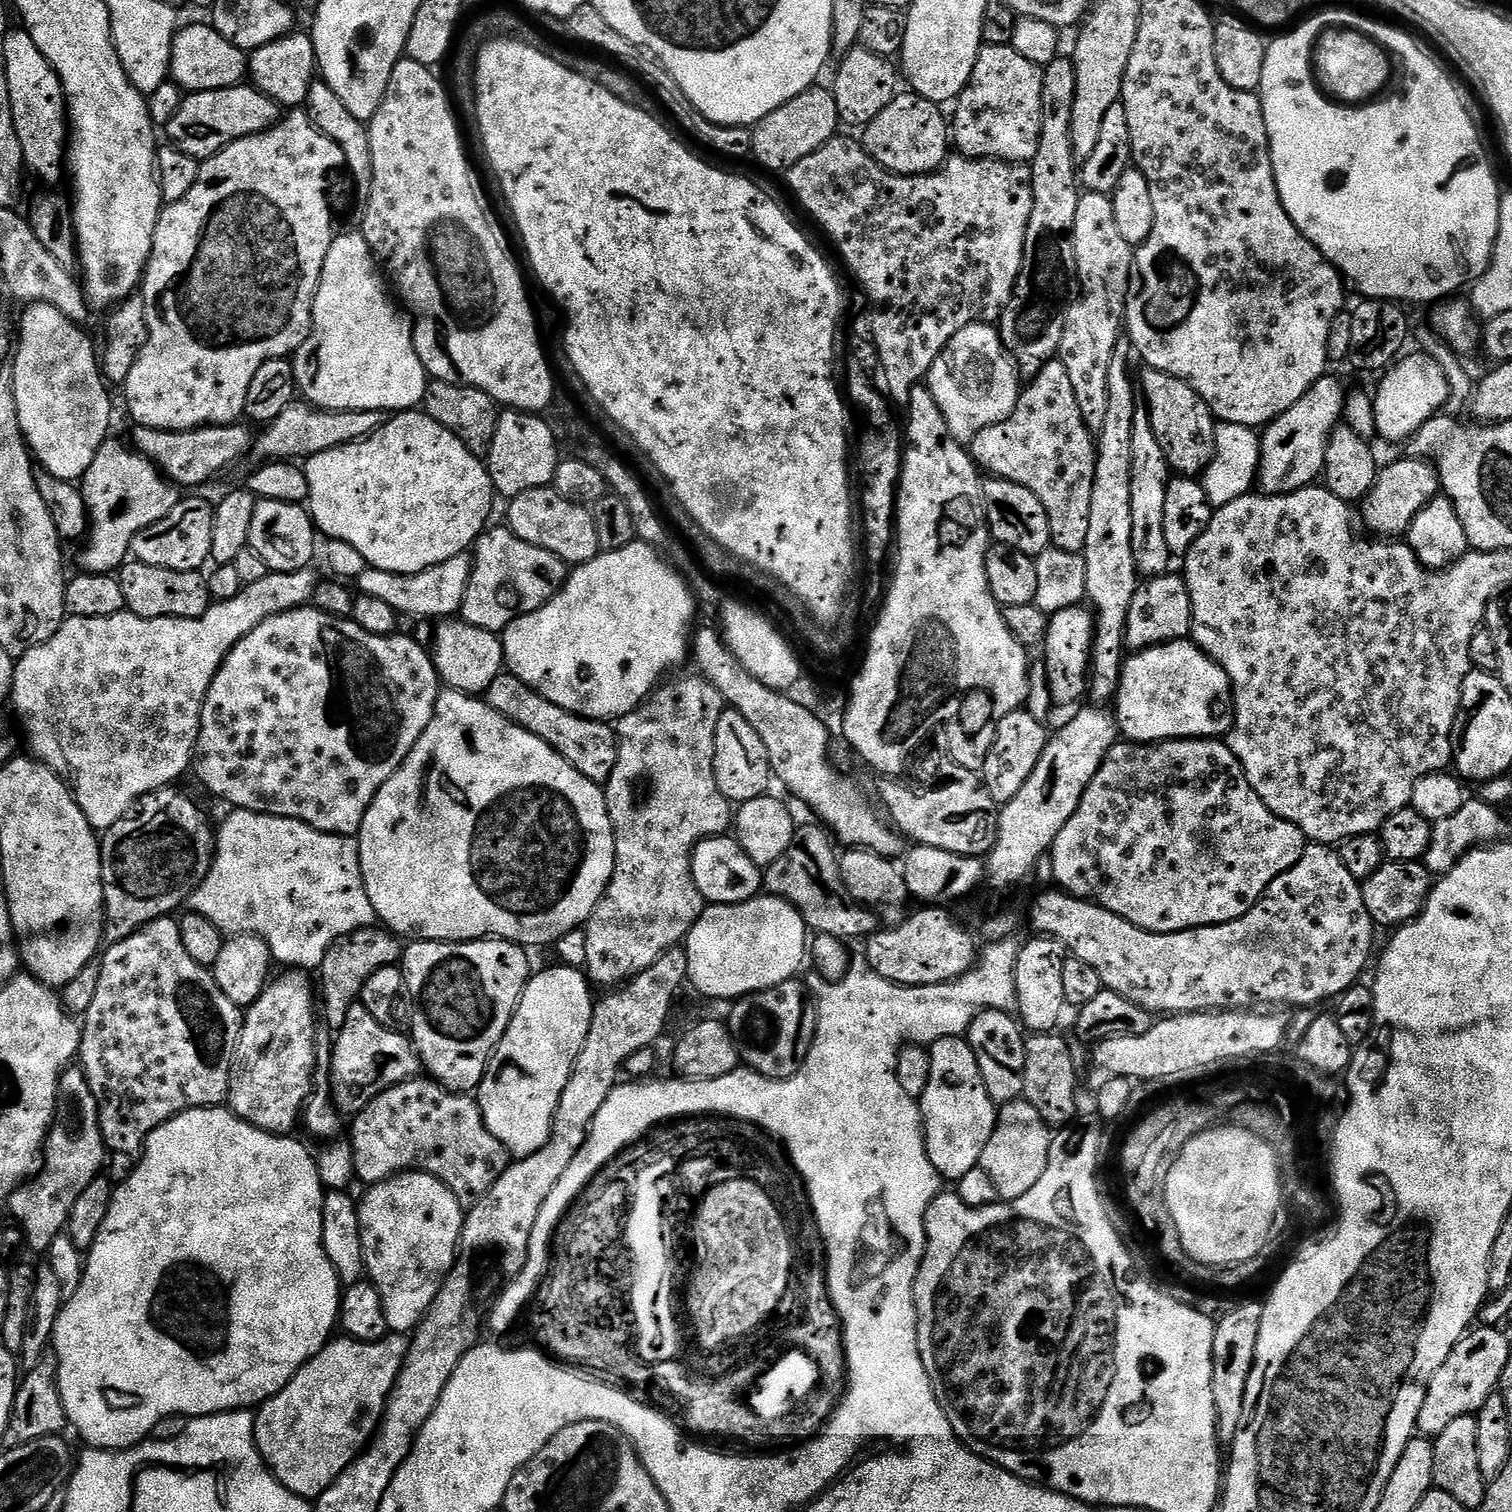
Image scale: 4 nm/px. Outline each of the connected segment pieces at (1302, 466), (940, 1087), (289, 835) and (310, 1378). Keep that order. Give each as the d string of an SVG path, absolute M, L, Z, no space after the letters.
M1325 374L1294 406L1272 421L1260 436L1260 475L1258 488L1263 495L1281 496L1315 485L1321 479L1328 437L1341 423L1346 387L1333 374Z
M964 1036L942 1038L930 1045L930 1082L926 1082L926 1090L918 1103L924 1122L924 1145L937 1174L945 1181L955 1182L962 1174L980 1167L982 1150L986 1150L986 1142L990 1142L990 1134L994 1134L998 1105L990 1098L986 1082L982 1082L978 1058L974 1058L974 1050Z
M238 808L229 813L229 816L221 824L218 824L218 831L214 836L214 855L210 870L204 881L193 888L192 895L186 901L187 907L191 911L202 914L204 918L210 918L210 922L214 922L214 926L218 926L218 930L228 936L240 936L241 934L260 936L270 946L273 961L277 965L288 964L284 966L292 970L319 970L322 966L322 958L326 958L326 950L335 940L359 928L373 927L377 923L376 911L370 902L370 894L366 894L366 886L362 878L360 841L356 836L330 834L301 820L285 816L271 816L268 812L251 812L245 808Z
M388 1334L378 1341L360 1341L351 1338L329 1340L319 1354L307 1360L294 1374L294 1378L278 1394L259 1405L256 1418L256 1448L272 1471L277 1482L286 1486L296 1496L315 1498L322 1494L351 1466L356 1457L368 1447L384 1416L388 1395L404 1365L408 1353L409 1337L404 1334Z

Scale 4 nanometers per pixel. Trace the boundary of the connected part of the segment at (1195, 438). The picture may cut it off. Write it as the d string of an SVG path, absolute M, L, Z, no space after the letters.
M1145 367L1139 383L1142 394L1148 398L1148 417L1154 426L1154 434L1168 459L1169 469L1184 478L1199 477L1210 466L1216 449L1217 419L1208 404L1184 380L1174 378L1162 370Z

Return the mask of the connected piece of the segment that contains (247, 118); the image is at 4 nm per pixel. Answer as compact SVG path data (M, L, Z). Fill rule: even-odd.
M241 82L234 88L185 95L177 113L169 120L166 133L175 148L203 162L242 138L270 130L281 119L282 109L279 104L275 104L254 86Z

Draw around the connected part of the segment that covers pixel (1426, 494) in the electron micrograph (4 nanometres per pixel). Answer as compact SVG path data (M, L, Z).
M1424 458L1399 459L1377 471L1374 486L1359 505L1364 515L1363 527L1380 538L1403 537L1417 514L1442 492L1440 471L1435 463Z

